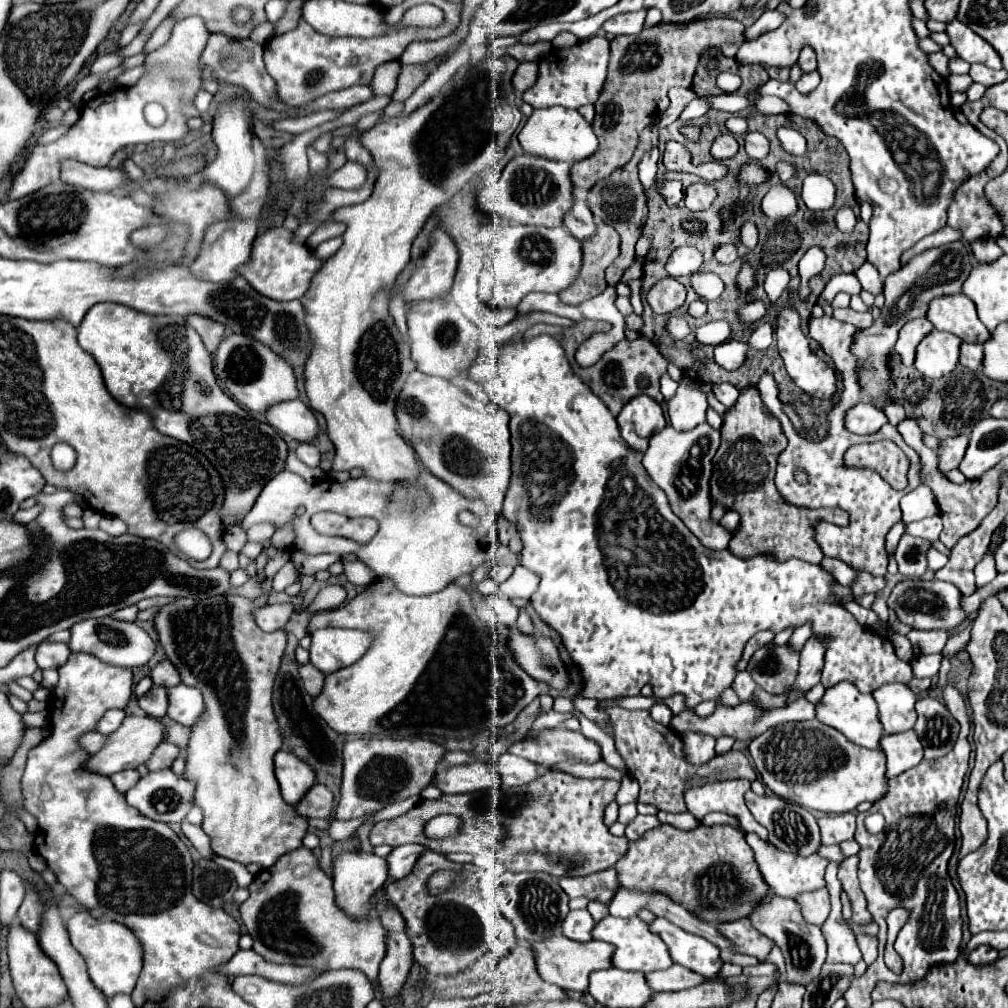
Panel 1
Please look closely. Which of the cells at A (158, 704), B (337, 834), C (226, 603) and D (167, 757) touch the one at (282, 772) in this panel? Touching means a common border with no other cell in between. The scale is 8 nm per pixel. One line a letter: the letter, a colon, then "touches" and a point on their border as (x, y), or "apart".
A: apart
B: apart
C: touches (277, 780)
D: apart

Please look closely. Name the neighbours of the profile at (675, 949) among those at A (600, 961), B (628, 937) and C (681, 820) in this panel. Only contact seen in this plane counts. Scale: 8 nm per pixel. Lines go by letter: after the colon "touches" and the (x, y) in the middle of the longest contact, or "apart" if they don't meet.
A: apart
B: touches (663, 942)
C: apart

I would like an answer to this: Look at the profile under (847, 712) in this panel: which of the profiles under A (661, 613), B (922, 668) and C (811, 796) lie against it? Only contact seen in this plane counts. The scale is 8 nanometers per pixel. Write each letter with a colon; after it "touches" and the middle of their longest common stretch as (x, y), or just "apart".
A: touches (852, 683)
B: apart
C: touches (845, 735)

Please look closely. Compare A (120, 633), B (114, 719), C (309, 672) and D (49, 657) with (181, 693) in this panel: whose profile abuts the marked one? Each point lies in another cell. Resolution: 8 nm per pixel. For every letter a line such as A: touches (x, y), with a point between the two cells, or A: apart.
A: apart
B: apart
C: apart
D: apart

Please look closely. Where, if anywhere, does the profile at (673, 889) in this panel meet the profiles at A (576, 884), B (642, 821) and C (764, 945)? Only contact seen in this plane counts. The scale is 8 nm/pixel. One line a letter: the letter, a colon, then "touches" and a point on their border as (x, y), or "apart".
A: touches (617, 877)
B: touches (645, 833)
C: touches (732, 920)

